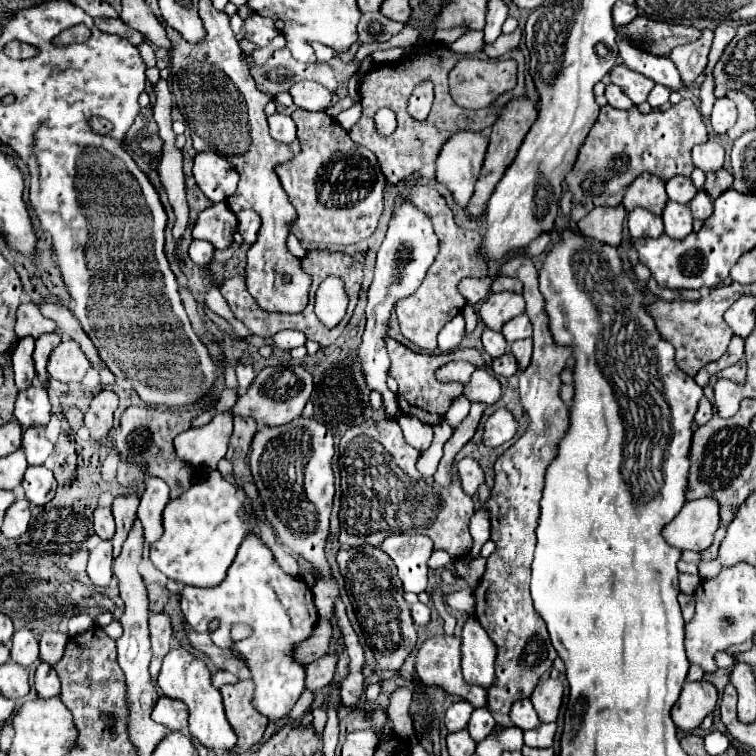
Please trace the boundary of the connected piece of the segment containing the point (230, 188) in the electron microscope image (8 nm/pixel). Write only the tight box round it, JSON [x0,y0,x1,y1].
[194,152,238,202]

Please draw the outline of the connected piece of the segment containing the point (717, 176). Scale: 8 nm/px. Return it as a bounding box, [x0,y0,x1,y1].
[702,168,734,200]

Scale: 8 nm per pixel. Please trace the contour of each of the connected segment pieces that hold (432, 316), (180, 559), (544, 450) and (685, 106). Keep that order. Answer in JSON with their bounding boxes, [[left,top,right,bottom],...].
[[396,184,488,350],[148,470,252,586],[474,250,572,716],[566,98,706,222]]

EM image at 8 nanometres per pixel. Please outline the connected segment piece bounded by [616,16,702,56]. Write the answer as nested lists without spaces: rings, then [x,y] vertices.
[[[638,16],[626,26],[616,26],[616,30],[618,34],[626,36],[638,50],[644,50],[654,56],[668,56],[676,46],[690,44],[702,34],[692,26],[658,22],[646,16]]]

